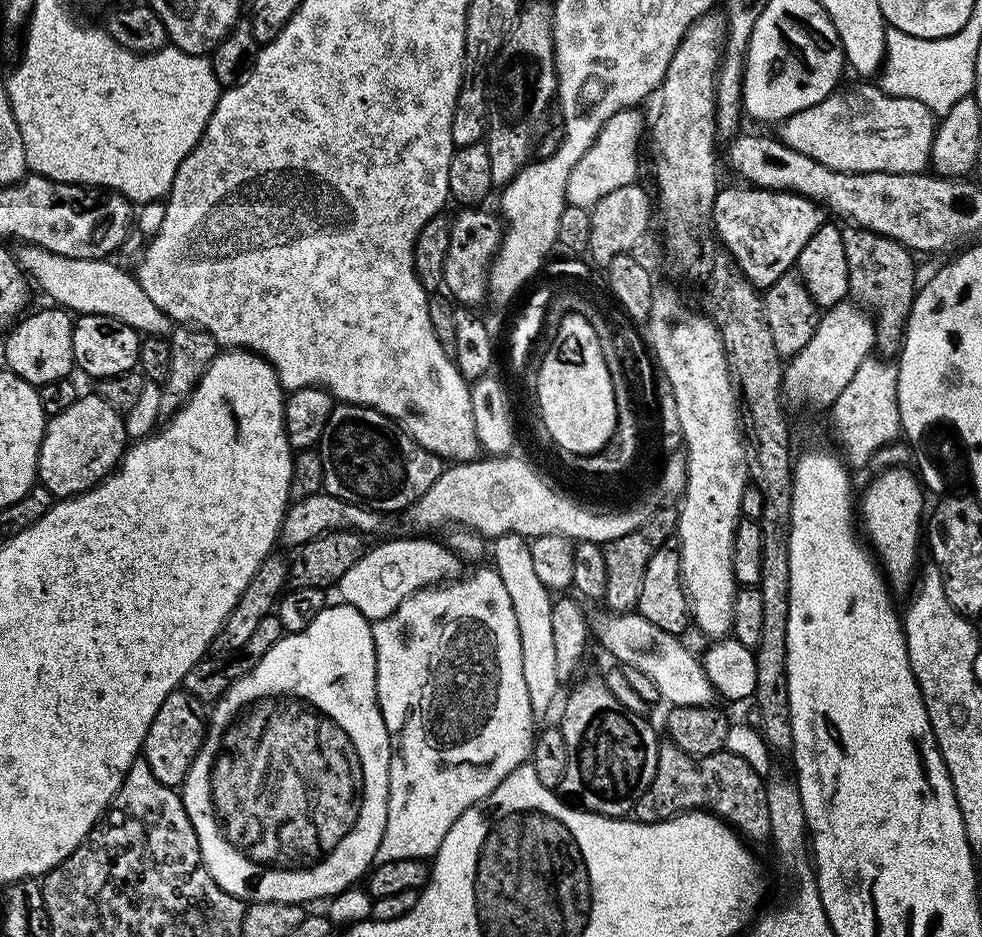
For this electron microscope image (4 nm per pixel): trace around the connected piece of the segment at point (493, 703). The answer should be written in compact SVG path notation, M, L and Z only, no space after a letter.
M487 566L473 574L469 580L448 582L431 590L416 592L409 600L403 600L386 618L372 624L372 637L376 647L376 697L382 710L382 718L392 737L394 759L388 775L388 813L386 814L386 830L382 834L382 842L378 842L376 860L394 862L402 858L424 860L436 855L442 846L442 838L454 826L454 822L470 806L484 800L503 780L525 763L532 755L534 729L538 721L532 716L530 695L526 688L525 675L522 674L522 643L519 638L518 621L502 578L492 566Z

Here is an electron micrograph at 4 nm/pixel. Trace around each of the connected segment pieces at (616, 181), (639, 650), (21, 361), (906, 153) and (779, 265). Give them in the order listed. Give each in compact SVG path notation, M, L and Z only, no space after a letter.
M639 107L623 108L618 114L602 126L598 138L594 138L594 146L582 154L582 158L570 170L564 195L567 203L591 209L610 190L618 190L618 186L637 183L636 175L640 172L640 139L646 136L646 120Z
M636 610L615 614L603 611L588 616L588 627L595 643L597 640L616 659L613 661L617 665L642 670L650 678L650 682L654 682L660 700L666 702L665 705L685 708L713 703L714 689L701 657L695 656L680 641L681 637L677 633L662 630L662 626L654 626L654 622L650 622Z
M59 306L47 307L41 312L29 311L23 318L17 319L11 325L12 333L4 340L4 360L8 363L5 364L7 371L37 386L71 377L76 362L73 317Z
M856 83L860 84L854 85L853 88L837 87L829 96L822 98L822 102L787 116L782 121L784 144L834 171L923 173L932 159L932 139L937 125L934 113L922 102L914 102L914 98L898 98L886 94L875 83Z
M753 186L724 188L717 191L710 217L710 228L716 231L724 243L723 251L734 261L741 274L756 287L763 290L778 282L778 278L789 275L796 267L796 259L802 254L802 246L814 238L814 234L826 222L825 209L808 197L794 192L772 191Z

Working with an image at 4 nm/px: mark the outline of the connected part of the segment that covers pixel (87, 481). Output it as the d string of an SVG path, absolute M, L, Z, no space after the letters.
M98 394L77 395L74 406L62 410L62 414L51 417L44 425L36 467L39 483L56 498L80 496L116 471L129 444L121 412Z

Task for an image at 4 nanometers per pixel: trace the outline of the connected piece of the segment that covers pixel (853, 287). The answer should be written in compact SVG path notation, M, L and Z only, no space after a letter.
M857 226L843 229L842 246L846 246L851 299L870 313L876 325L875 351L884 358L895 357L903 345L908 315L918 291L913 253L896 240Z

